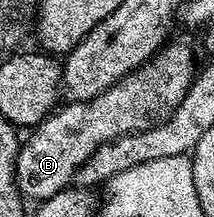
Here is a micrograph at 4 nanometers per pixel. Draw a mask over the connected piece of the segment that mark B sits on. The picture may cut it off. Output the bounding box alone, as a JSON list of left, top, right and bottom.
[16,43,198,201]

